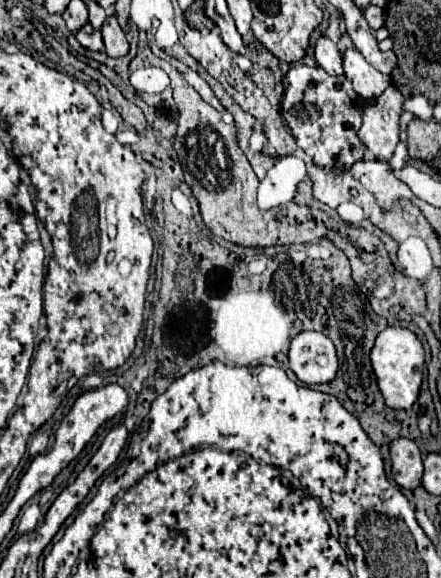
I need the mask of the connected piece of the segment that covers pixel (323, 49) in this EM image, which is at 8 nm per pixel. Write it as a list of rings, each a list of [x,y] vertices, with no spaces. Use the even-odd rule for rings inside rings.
[[[320,37],[316,41],[316,61],[328,75],[342,75],[342,55],[336,49],[336,43],[332,43],[328,37]]]

